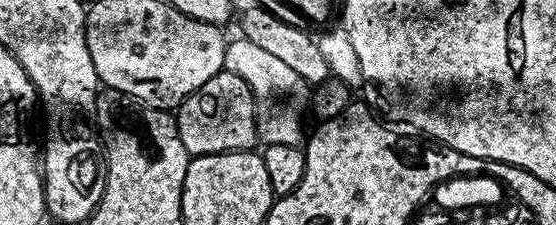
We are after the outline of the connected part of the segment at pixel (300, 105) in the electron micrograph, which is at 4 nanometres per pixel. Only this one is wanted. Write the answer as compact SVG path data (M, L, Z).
M237 37L235 40L232 38L228 42L223 66L226 72L237 73L245 79L256 98L256 102L260 104L256 114L256 136L264 146L276 145L277 143L286 146L299 145L304 140L305 132L303 133L302 123L303 113L305 117L309 101L309 87L291 67L286 66L281 59L275 58L269 51L262 50L261 47L257 46L257 43L244 37Z

